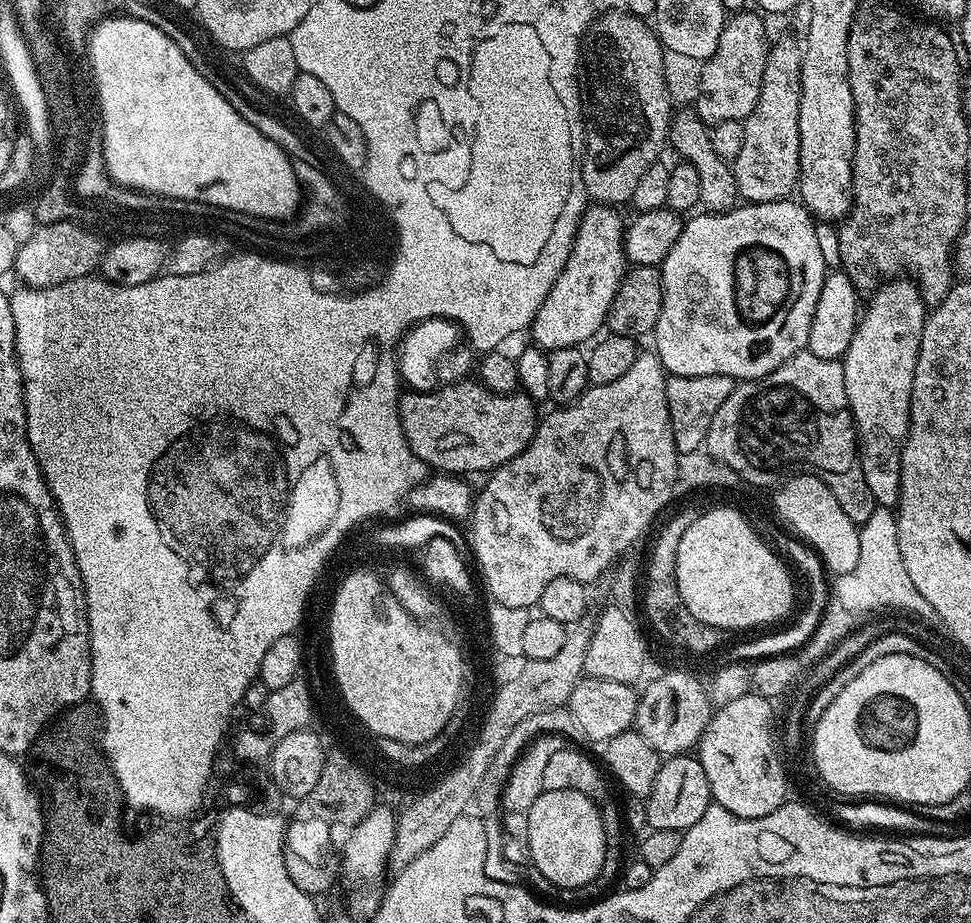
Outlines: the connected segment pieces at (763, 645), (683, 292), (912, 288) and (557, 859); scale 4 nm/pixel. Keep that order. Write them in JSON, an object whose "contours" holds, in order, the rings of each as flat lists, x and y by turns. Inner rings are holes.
{"contours":[[[781,533,782,534,777,536,776,540,774,539,775,547,777,548,777,551,793,566,797,575,799,576,800,574,806,580,807,586,812,588,812,591,808,594,808,604,801,610,790,628,772,636,764,637,757,646,752,640,736,645,733,643,727,651,723,653,725,656,722,658,725,663,747,663,755,661,757,656,767,658,801,649,798,647,806,643,817,630,828,600,830,602,830,584,828,581,828,574,817,553,809,548,803,541,788,535,787,533],[756,648,759,653,756,653]],[[792,198,761,204,744,202,731,208,728,212,704,212,696,215,684,220,684,229,682,234,678,234,678,242,674,242,674,246,670,246,670,254,666,254,666,258,658,265,662,278,662,314,658,314,654,333,656,357,660,359,664,371,669,376,722,374,737,382,761,380,763,376,769,376,771,372,778,370,778,366,782,366,782,362,794,358,808,347,810,322,814,322,818,294,822,294,822,282,826,275,822,249,818,246,817,221,803,203]],[[911,278,885,280,869,300,854,338,850,338,850,350,842,358,844,385,856,424,862,478,866,478,866,486,870,486,879,507,895,509,900,503,902,450,910,426,914,366,918,366,918,346,922,346,926,305]],[[550,790,550,794,542,794,530,808,529,850,531,867,542,873,553,889,567,890,594,882,604,865,604,853,608,851,608,833,600,817,600,807,578,790]]]}

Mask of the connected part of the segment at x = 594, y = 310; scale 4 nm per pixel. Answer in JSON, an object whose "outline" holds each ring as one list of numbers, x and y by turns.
{"outline":[[593,203,585,208,576,231,576,241,570,250,570,258,566,258,566,266,562,266,558,282,550,286,546,302,542,302,542,306,536,311,536,317,531,320,531,343,535,347,549,353,559,348,584,346,593,339,591,336,599,328,605,327,614,294,618,294,618,286,626,271,626,220,616,212,619,211,607,204]]}

